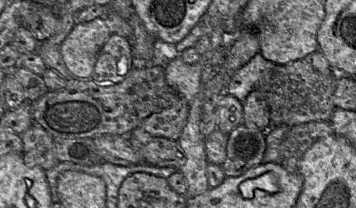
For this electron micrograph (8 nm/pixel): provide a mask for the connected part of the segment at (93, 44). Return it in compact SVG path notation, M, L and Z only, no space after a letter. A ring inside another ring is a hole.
M103 17L95 18L89 22L76 24L73 27L64 42L60 45L60 52L67 68L74 78L92 78L99 52L110 36L111 31L107 21Z

